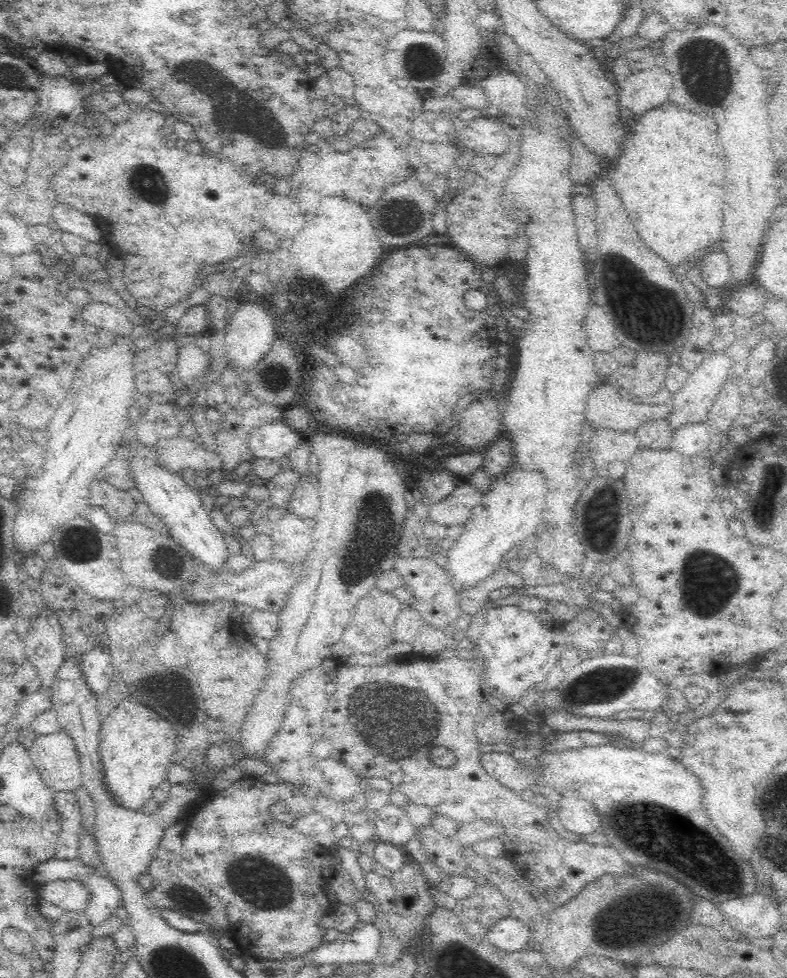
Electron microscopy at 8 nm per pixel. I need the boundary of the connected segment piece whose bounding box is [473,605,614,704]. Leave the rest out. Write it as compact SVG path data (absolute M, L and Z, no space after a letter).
M502 605L491 607L484 614L484 625L474 636L475 654L486 662L485 682L490 696L506 702L516 702L524 690L538 686L546 680L546 674L558 662L560 653L572 644L580 650L580 658L602 656L606 642L614 634L612 628L564 628L558 624L542 626L538 616L518 606Z

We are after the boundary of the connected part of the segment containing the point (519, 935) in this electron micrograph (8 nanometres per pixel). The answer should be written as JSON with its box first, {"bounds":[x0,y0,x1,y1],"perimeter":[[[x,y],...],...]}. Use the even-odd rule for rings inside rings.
{"bounds":[484,917,530,953],"perimeter":[[[507,917],[500,920],[492,928],[488,930],[484,938],[488,944],[494,944],[500,950],[506,952],[518,953],[518,948],[522,948],[524,944],[530,944],[530,932],[524,924],[515,917]]]}

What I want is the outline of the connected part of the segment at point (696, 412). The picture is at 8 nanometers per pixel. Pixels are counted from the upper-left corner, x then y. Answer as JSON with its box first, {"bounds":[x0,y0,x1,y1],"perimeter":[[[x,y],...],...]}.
{"bounds":[670,354,732,430],"perimeter":[[[712,354],[708,360],[704,359],[702,366],[698,366],[680,392],[674,394],[672,406],[674,412],[670,414],[670,428],[676,430],[684,424],[704,422],[708,416],[710,406],[714,404],[722,384],[730,376],[732,362],[726,354]]]}

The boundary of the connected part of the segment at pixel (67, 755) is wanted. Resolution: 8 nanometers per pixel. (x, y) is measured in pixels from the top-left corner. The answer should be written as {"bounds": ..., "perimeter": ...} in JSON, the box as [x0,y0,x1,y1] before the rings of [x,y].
{"bounds":[28,728,83,793],"perimeter":[[[62,728],[35,738],[28,753],[42,780],[54,793],[74,791],[83,784],[76,745]]]}

